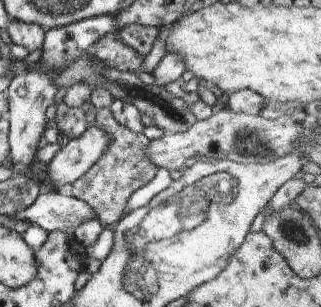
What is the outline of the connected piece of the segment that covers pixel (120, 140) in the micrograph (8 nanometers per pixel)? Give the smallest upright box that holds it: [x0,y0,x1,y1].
[68,108,158,228]

